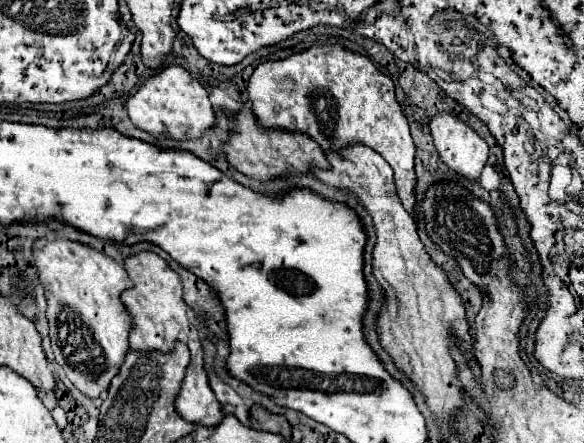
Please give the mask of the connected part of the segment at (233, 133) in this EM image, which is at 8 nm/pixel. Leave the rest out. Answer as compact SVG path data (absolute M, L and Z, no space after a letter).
M241 108L237 114L233 114L231 120L233 130L229 130L229 138L223 144L223 152L227 154L227 162L247 176L267 180L285 172L305 172L311 164L319 168L329 168L329 162L325 160L321 146L303 132L265 128L259 124L251 108Z

